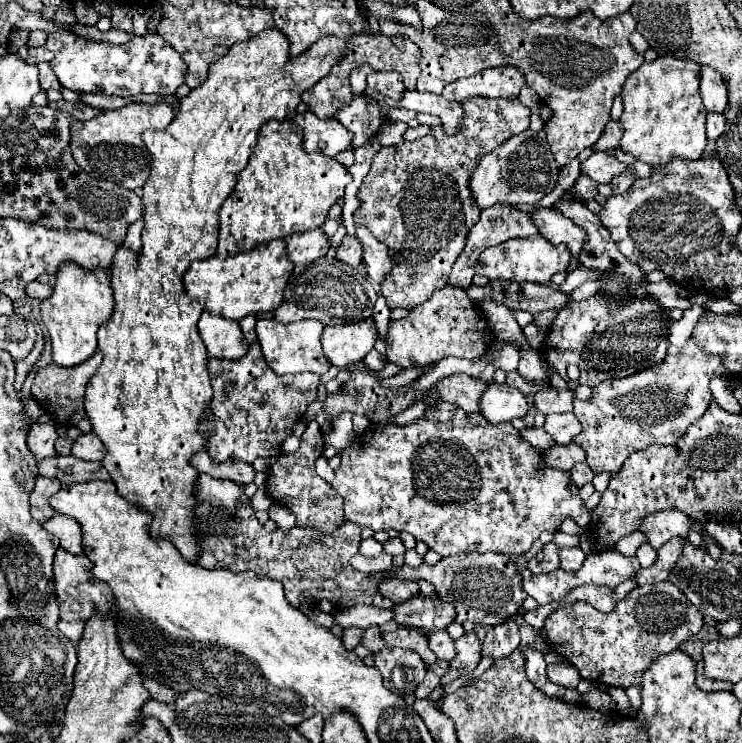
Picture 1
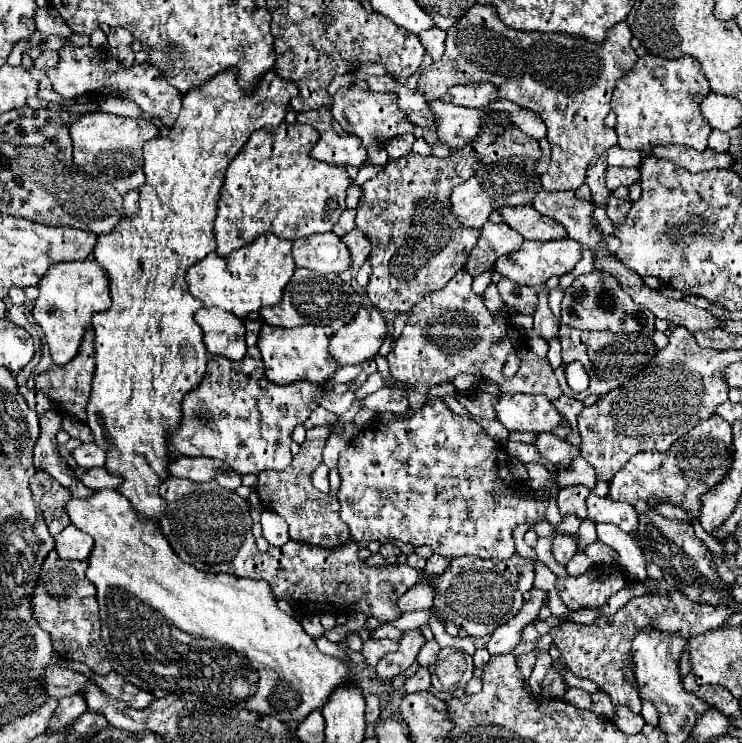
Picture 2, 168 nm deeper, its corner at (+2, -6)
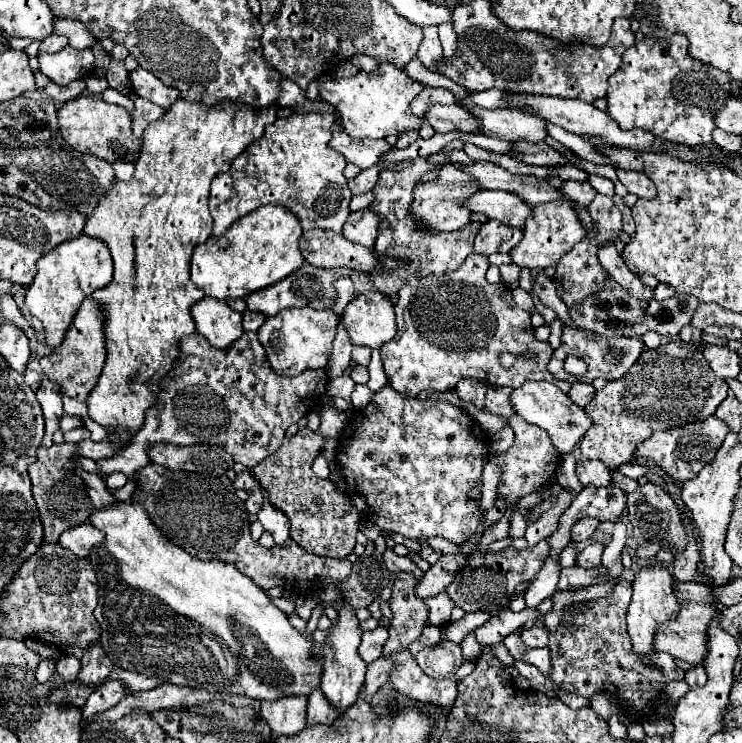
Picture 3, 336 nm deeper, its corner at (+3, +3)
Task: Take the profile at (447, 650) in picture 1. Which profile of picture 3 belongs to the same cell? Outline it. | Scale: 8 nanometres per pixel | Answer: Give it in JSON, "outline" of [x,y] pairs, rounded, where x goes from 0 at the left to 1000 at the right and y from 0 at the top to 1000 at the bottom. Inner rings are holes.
{"outline":[[[574,843],[574,848],[569,851],[569,856],[563,859],[563,861],[558,861],[555,864],[555,869],[553,869],[553,880],[555,883],[561,883],[569,872],[574,872],[574,869],[585,869],[590,861],[593,861],[593,848],[590,845],[585,845],[585,843]]]}

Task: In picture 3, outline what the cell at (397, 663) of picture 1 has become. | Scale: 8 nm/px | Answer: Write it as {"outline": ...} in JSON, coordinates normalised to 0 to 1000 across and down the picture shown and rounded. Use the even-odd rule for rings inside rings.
{"outline":[[[539,770],[536,781],[531,783],[526,818],[531,824],[526,834],[526,859],[518,867],[518,883],[534,880],[547,875],[574,843],[574,816],[558,799],[561,775],[550,770]]]}

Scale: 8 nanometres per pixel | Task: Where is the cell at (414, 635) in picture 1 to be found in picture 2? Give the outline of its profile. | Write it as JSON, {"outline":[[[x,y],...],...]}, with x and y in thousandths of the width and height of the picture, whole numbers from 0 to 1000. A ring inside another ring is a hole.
{"outline":[[[495,860],[489,865],[487,882],[489,882],[489,887],[492,887],[492,892],[497,898],[505,898],[519,879],[527,879],[527,876],[535,876],[535,873],[538,873],[535,863],[527,863],[527,860]]]}

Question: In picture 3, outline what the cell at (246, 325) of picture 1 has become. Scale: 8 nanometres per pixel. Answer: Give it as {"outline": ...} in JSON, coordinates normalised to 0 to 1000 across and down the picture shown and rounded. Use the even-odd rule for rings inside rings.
{"outline":[[[332,417],[329,420],[329,444],[334,447],[334,444],[348,444],[353,436],[356,436],[356,431],[358,431],[358,425],[353,425],[353,423],[348,423],[348,420],[340,420],[340,417]]]}

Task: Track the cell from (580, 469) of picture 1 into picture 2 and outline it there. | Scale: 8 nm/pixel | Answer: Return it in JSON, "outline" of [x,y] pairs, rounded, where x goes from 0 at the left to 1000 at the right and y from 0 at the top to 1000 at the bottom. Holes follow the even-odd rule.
{"outline":[[[772,653],[772,655],[759,655],[751,666],[751,682],[756,696],[764,693],[778,693],[783,699],[791,696],[791,682],[788,682],[788,669],[794,666],[794,658],[786,653]]]}

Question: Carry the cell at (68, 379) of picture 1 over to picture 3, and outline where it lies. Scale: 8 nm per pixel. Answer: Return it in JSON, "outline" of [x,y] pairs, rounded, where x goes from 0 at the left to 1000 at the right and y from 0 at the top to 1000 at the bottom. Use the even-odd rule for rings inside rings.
{"outline":[[[116,401],[100,425],[94,444],[89,447],[89,455],[84,466],[73,468],[67,479],[54,485],[54,493],[67,514],[75,514],[86,530],[94,536],[102,536],[108,541],[116,541],[119,530],[132,514],[132,506],[137,501],[143,485],[143,466],[140,466],[140,441],[137,441],[137,420],[127,409],[124,401]]]}

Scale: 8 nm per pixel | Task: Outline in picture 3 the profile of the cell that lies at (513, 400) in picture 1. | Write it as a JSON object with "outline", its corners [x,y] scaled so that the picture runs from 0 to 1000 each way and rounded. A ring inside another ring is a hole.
{"outline":[[[709,514],[690,528],[687,541],[698,560],[704,560],[714,571],[733,576],[741,584],[744,598],[757,611],[768,608],[774,603],[774,598],[784,590],[784,584],[795,576],[795,563],[790,560],[790,555],[782,546],[771,544],[765,538],[765,533],[757,525],[752,525],[744,514]]]}

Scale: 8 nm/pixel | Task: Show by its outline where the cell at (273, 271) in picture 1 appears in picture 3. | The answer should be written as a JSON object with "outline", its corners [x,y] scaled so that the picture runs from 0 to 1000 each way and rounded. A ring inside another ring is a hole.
{"outline":[[[350,277],[332,293],[323,293],[299,315],[299,320],[283,318],[275,328],[261,334],[259,342],[259,380],[288,404],[332,401],[334,396],[367,385],[402,363],[410,347],[402,334],[407,307],[396,288],[380,277]]]}

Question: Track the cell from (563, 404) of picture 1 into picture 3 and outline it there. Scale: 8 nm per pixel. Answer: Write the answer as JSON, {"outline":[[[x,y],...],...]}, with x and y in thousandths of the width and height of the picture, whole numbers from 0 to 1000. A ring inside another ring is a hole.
{"outline":[[[776,514],[776,517],[771,517],[771,522],[768,522],[768,528],[765,528],[765,536],[768,536],[774,544],[779,544],[779,546],[787,549],[787,546],[798,538],[801,528],[803,528],[803,525],[801,525],[795,517]]]}

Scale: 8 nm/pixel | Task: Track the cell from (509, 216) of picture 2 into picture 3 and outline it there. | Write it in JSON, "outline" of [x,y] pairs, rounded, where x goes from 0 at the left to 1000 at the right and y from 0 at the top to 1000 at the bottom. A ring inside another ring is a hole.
{"outline":[[[647,256],[628,269],[628,277],[633,277],[636,285],[647,285],[658,293],[674,296],[677,301],[695,307],[704,307],[706,299],[717,291],[714,277],[709,277],[709,272],[698,266],[698,261],[674,256]]]}

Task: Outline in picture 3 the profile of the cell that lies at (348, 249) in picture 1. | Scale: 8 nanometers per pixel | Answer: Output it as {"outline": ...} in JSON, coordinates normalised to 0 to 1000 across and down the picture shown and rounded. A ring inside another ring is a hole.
{"outline":[[[485,283],[485,285],[474,285],[464,301],[461,315],[480,328],[488,328],[493,334],[504,331],[507,323],[507,312],[509,312],[509,291],[504,291],[504,285]]]}

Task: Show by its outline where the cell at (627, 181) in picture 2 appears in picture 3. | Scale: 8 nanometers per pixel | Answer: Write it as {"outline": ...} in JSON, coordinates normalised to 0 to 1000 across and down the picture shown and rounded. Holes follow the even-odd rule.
{"outline":[[[830,229],[833,242],[844,250],[846,258],[863,264],[863,266],[881,266],[884,250],[868,231],[854,231],[854,229]]]}

